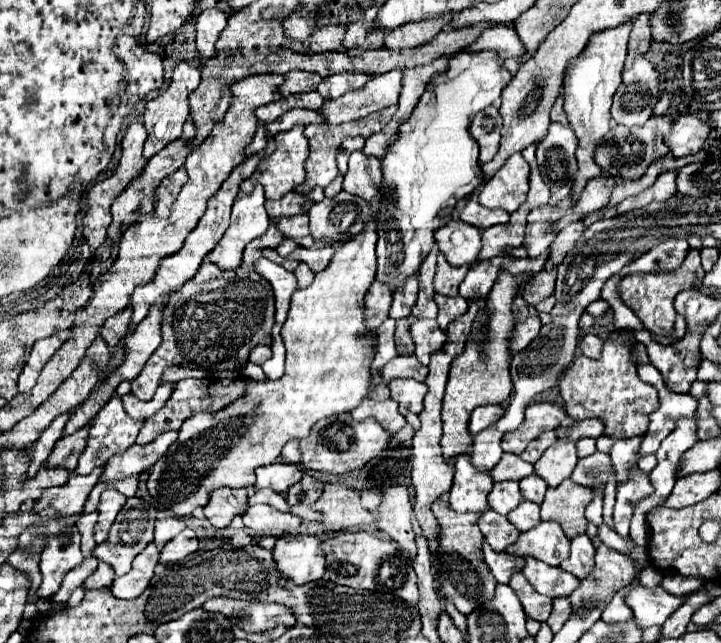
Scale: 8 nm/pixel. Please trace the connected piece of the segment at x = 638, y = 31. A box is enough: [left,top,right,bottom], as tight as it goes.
[625,13,651,69]

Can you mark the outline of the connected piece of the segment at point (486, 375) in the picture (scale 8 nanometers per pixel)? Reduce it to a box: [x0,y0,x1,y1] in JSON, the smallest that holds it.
[441,273,531,461]

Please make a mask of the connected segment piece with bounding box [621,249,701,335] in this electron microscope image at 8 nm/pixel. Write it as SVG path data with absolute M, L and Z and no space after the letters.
M689 249L685 261L681 263L681 267L673 269L673 271L653 271L653 273L641 273L641 275L633 275L627 285L623 287L623 303L635 311L635 315L641 319L641 323L645 325L647 331L657 333L657 335L671 335L673 331L673 323L677 317L677 311L673 309L673 299L679 291L683 289L691 289L693 281L695 281L695 269L701 265L699 259L699 251L701 249Z

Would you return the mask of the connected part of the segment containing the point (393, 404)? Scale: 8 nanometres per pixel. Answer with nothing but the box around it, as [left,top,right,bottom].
[351,399,405,433]

